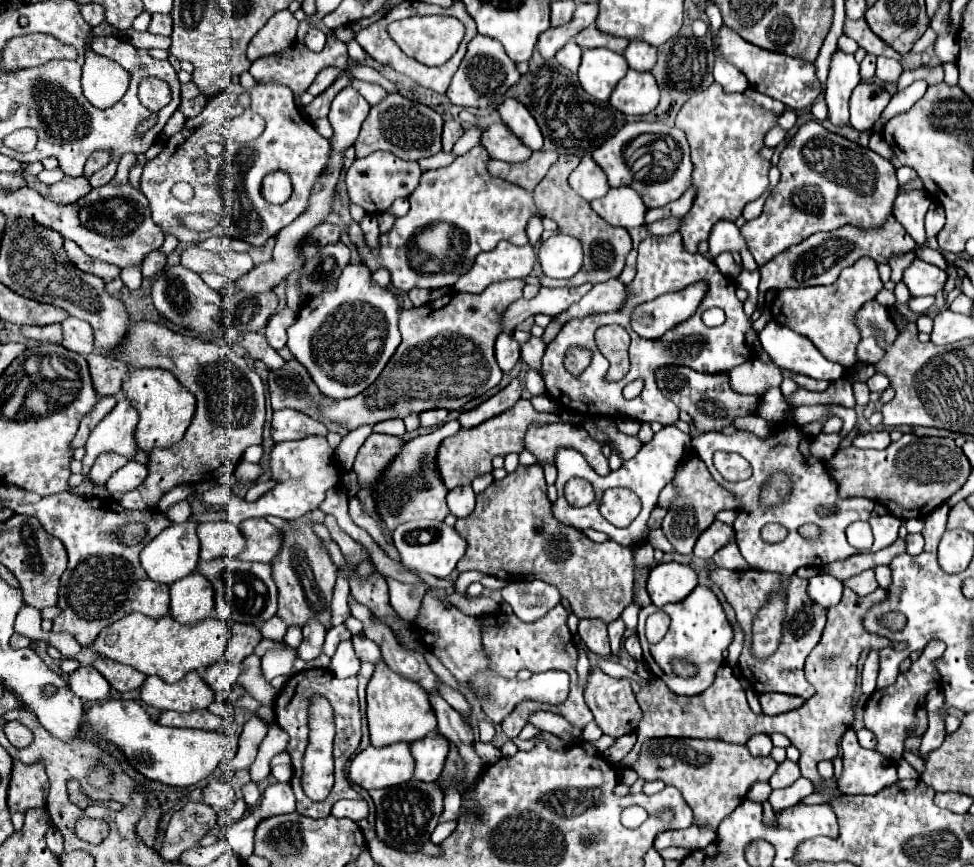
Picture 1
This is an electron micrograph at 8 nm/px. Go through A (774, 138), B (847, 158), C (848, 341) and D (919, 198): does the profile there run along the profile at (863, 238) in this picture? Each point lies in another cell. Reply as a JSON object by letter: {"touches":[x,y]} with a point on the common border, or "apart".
{"A":"apart","B":{"touches":[824,231]},"C":{"touches":[835,280]},"D":{"touches":[905,230]}}

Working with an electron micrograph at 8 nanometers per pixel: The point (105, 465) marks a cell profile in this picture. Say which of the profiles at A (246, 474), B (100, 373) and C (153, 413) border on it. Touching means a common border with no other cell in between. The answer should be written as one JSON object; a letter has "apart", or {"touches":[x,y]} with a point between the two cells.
{"A":"apart","B":"apart","C":"apart"}

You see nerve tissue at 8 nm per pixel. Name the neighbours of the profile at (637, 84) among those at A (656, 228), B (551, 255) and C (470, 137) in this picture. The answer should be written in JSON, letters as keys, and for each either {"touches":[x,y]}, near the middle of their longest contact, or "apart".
{"A":"apart","B":"apart","C":"apart"}

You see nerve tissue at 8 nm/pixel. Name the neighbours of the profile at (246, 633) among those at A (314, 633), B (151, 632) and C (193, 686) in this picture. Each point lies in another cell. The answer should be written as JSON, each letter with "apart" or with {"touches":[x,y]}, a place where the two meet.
{"A":"apart","B":{"touches":[227,640]},"C":"apart"}

